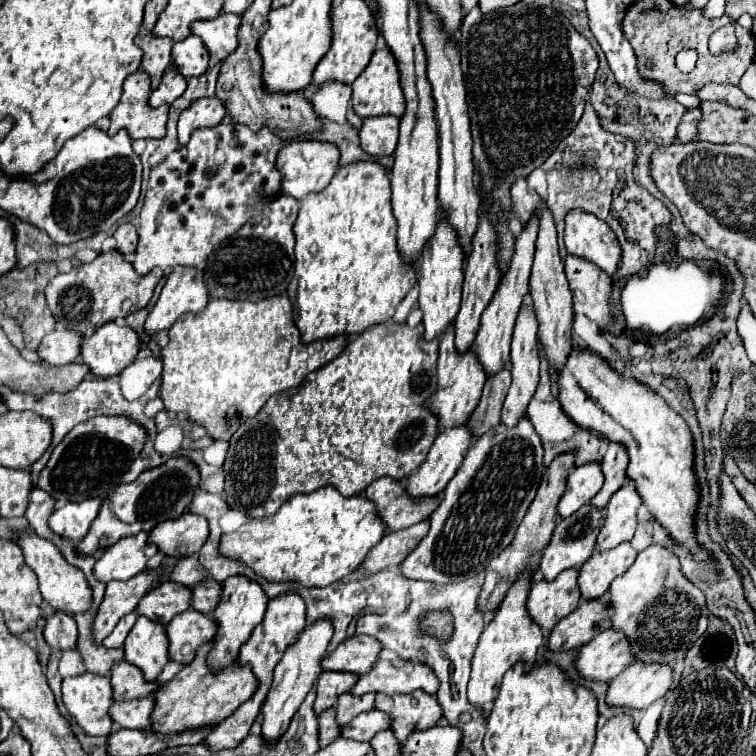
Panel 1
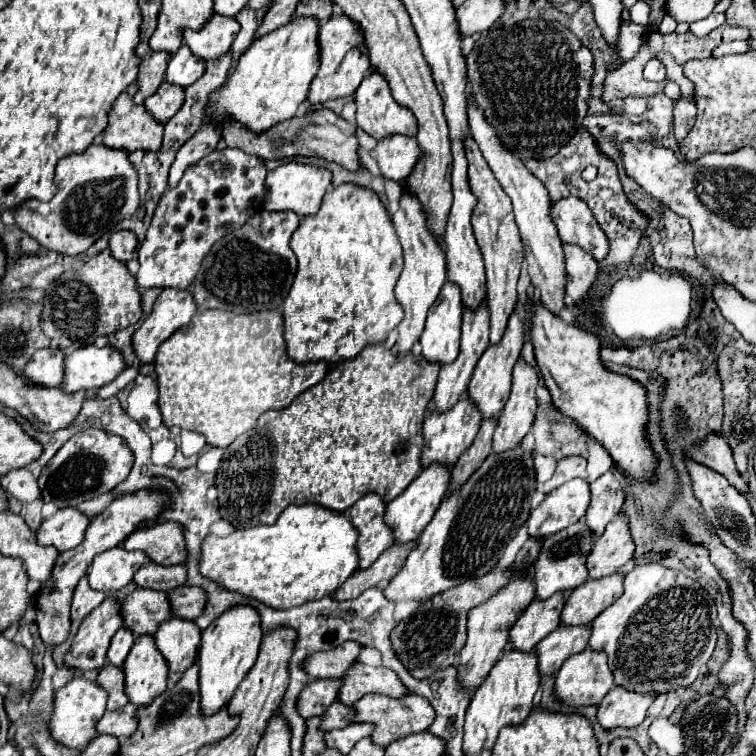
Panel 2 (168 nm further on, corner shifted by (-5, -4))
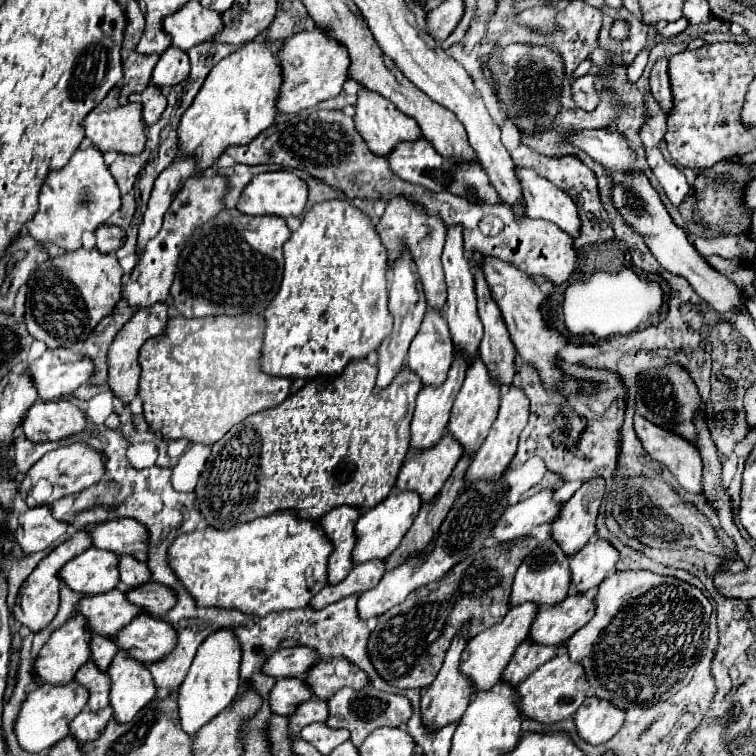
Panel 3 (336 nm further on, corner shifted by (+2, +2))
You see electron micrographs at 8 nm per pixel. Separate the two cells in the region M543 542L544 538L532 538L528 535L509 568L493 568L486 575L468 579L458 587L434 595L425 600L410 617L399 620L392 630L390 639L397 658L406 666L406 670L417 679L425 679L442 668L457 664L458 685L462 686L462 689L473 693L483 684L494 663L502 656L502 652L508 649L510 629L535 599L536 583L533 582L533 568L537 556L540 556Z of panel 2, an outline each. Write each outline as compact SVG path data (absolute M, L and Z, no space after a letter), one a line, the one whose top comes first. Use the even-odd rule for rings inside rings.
M528 535L522 549L516 554L516 559L509 566L511 578L508 578L506 585L496 591L492 598L468 612L467 641L457 658L458 685L462 686L462 689L473 693L483 684L484 678L490 674L492 666L502 656L502 652L508 649L510 629L535 599L536 583L533 582L533 568L537 556L540 556L543 542L544 538L532 538Z
M493 568L488 574L468 579L465 583L428 598L410 617L398 621L391 633L394 652L406 670L417 679L425 679L442 668L457 664L467 641L467 615L506 585L509 568Z

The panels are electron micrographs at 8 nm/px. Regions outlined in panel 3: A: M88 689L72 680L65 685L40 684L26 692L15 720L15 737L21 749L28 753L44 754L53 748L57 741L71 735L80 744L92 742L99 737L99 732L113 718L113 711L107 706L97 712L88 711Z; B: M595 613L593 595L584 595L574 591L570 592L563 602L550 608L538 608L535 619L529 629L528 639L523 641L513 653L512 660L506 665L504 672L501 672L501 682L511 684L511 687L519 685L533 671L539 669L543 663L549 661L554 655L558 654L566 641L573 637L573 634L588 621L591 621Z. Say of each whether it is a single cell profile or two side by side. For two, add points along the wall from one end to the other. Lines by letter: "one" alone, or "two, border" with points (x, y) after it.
A: two, border (85, 708), (68, 723), (69, 734)
B: two, border (528, 639), (537, 644), (558, 645), (561, 648)

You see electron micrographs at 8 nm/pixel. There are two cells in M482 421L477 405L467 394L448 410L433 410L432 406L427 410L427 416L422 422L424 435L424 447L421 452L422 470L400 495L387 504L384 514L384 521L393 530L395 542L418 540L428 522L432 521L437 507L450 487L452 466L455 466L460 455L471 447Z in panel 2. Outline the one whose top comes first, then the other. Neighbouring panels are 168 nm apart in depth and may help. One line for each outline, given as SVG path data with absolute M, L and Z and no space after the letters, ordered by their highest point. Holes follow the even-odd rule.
M468 395L458 399L455 406L445 411L433 410L430 406L427 410L424 422L422 422L422 434L424 435L424 447L421 452L422 468L431 466L431 463L441 463L445 466L455 466L456 460L471 447L476 438L479 427L483 421L480 411Z
M431 463L431 466L422 468L416 479L387 504L384 521L393 530L395 542L406 543L419 539L428 522L432 521L440 502L447 494L451 476L452 466Z

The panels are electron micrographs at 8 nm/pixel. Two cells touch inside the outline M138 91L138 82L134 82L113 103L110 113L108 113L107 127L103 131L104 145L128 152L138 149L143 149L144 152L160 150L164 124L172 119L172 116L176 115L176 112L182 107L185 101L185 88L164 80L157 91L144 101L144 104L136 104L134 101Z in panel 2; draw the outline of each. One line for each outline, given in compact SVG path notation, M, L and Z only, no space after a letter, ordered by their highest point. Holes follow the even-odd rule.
M164 80L157 91L144 101L143 105L146 111L151 113L153 119L166 124L168 120L172 119L172 116L176 115L184 101L185 88Z
M134 82L123 91L115 100L110 113L108 113L107 127L103 131L104 145L116 150L134 152L143 149L144 152L159 151L163 142L164 124L152 118L143 104L136 104L134 97L139 91L138 82Z

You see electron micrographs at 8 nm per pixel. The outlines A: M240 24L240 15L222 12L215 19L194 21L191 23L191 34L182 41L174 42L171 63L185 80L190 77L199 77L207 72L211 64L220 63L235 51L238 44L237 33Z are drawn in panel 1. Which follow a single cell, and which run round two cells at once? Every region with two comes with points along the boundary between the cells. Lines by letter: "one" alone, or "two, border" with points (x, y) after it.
A: two, border (191, 34), (199, 40), (207, 51), (211, 63)

